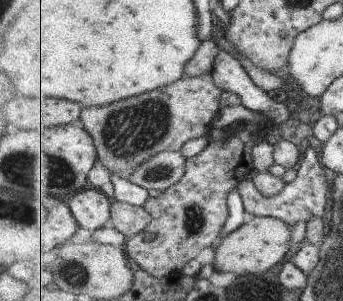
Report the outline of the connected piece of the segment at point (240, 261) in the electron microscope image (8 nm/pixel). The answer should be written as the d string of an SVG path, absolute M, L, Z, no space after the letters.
M256 216L226 235L215 251L214 266L218 272L232 272L236 276L259 274L269 271L272 266L284 260L292 246L293 226L274 216Z

